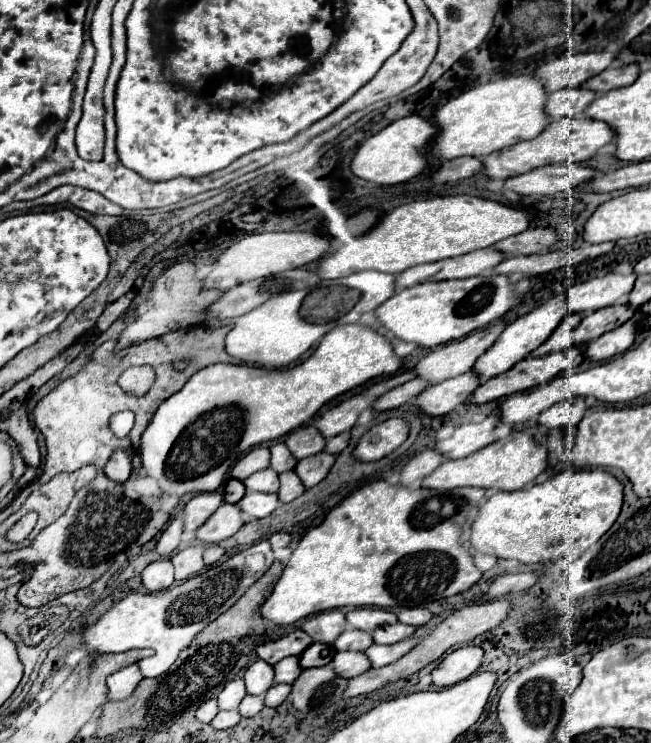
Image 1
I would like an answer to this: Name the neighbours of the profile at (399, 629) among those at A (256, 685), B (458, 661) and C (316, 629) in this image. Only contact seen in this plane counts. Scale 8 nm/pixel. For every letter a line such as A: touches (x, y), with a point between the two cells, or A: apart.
A: apart
B: apart
C: apart

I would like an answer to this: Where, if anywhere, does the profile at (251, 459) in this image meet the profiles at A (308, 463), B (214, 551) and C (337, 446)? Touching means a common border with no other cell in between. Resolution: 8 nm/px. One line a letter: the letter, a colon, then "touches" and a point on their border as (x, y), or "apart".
A: apart
B: apart
C: apart

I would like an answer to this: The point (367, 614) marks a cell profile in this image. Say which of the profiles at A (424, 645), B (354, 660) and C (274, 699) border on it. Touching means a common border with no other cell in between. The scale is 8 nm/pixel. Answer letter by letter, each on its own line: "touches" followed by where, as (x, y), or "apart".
A: apart
B: apart
C: apart

